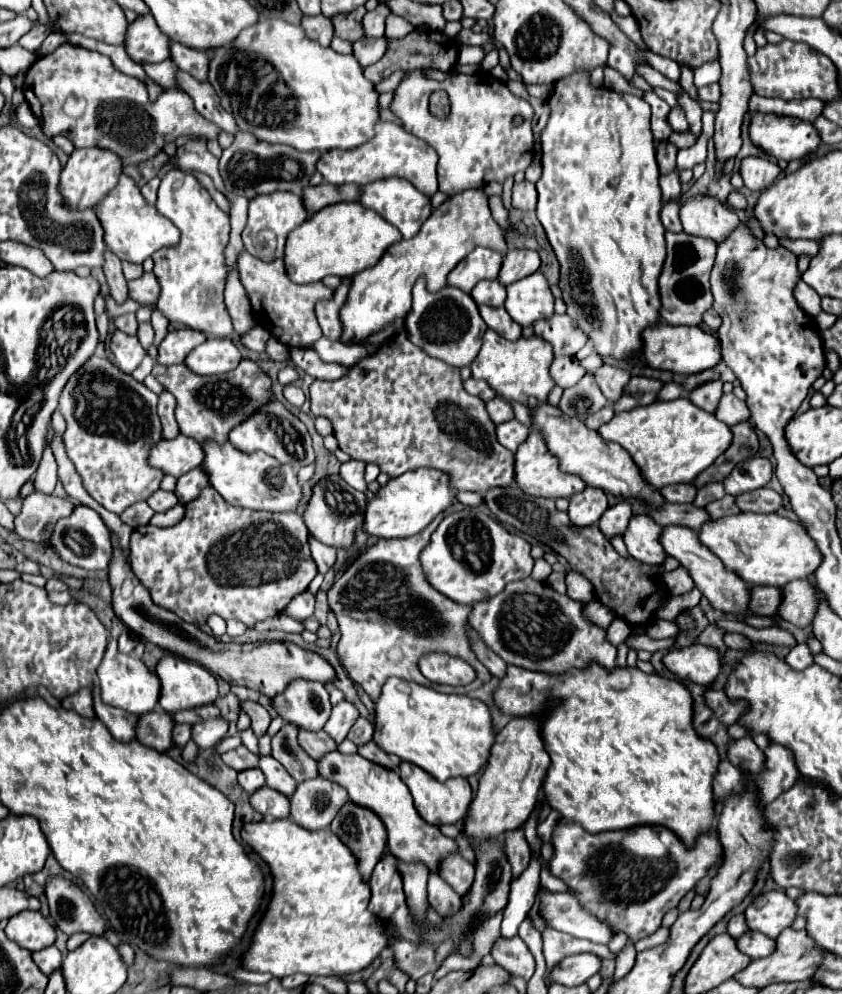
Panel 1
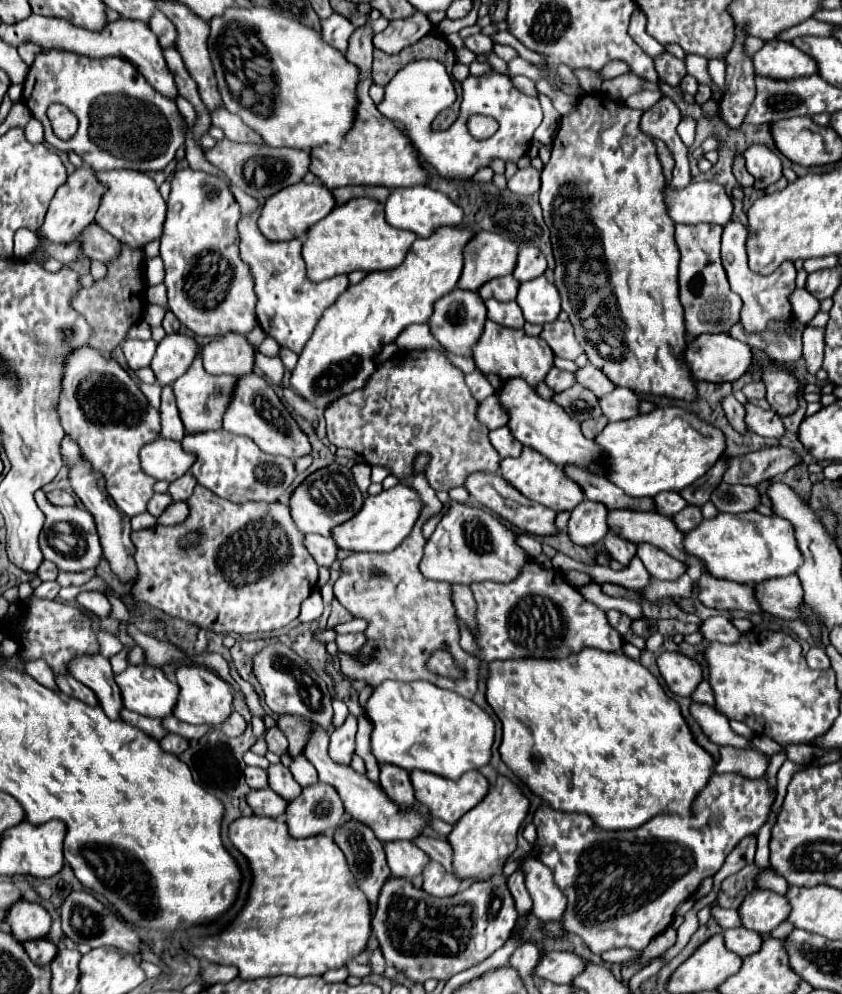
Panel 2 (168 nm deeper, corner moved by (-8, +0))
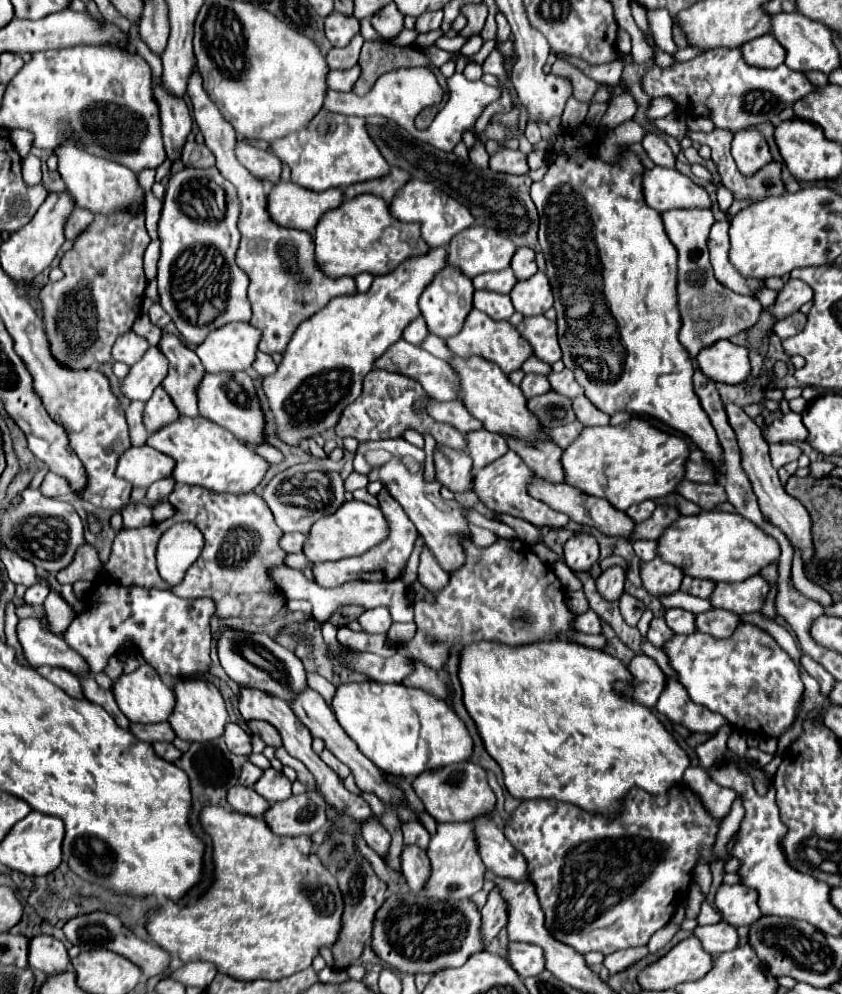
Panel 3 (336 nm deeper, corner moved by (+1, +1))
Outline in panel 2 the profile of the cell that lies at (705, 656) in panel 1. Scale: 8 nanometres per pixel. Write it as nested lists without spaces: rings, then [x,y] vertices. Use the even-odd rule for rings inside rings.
[[[662,653],[656,659],[656,665],[668,689],[680,697],[690,697],[702,679],[700,665],[678,653]]]

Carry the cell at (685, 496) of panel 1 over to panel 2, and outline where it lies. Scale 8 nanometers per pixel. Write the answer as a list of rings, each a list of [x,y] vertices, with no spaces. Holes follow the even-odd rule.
[[[664,491],[654,497],[654,511],[664,513],[664,517],[674,517],[684,507],[686,507],[686,501],[680,497],[680,493]]]

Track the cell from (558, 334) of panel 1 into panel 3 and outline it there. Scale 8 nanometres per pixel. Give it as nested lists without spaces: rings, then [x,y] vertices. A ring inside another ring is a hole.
[[[545,316],[523,318],[517,326],[519,334],[533,346],[535,356],[547,364],[561,360],[561,348],[557,342],[557,324]]]

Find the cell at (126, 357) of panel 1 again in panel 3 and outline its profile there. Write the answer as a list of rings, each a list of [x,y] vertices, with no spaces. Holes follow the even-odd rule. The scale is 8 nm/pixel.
[[[127,332],[117,338],[117,342],[113,346],[113,360],[133,366],[135,362],[139,362],[143,358],[147,348],[149,348],[149,344],[145,338],[137,336],[135,332]]]

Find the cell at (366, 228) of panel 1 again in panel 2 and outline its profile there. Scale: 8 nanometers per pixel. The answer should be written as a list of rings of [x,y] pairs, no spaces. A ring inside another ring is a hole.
[[[358,197],[334,207],[330,215],[326,215],[322,221],[308,229],[308,239],[304,243],[302,257],[306,261],[308,279],[324,281],[358,269],[366,273],[394,269],[404,261],[414,239],[416,235],[412,231],[396,229],[386,223],[384,205],[380,201]]]

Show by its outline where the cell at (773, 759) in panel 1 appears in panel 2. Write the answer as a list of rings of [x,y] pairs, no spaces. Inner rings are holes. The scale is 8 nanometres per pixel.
[[[713,773],[694,799],[692,815],[682,819],[672,813],[660,813],[652,817],[652,821],[630,831],[600,831],[586,813],[564,813],[542,803],[534,813],[538,837],[532,849],[538,859],[552,869],[554,883],[568,899],[562,929],[578,935],[596,955],[614,947],[642,951],[656,935],[666,931],[674,919],[676,907],[694,897],[706,877],[714,877],[720,871],[726,855],[738,845],[738,841],[756,833],[766,823],[774,797],[776,793],[768,791],[766,779],[750,781],[736,773]]]

